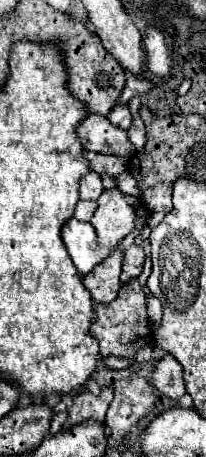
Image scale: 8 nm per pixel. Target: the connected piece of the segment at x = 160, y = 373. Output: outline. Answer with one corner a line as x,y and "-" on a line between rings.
165,354
153,368
151,372
151,384
165,394
171,400
179,400
185,394
185,384
183,384
183,368
181,364

